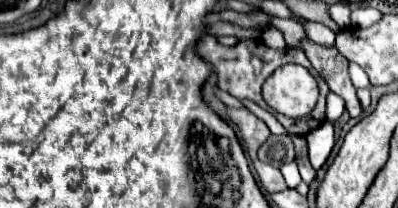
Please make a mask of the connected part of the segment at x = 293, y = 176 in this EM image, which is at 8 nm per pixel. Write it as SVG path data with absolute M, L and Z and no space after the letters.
M296 159L292 163L288 163L288 165L282 165L282 175L284 175L288 187L296 187L300 183L300 173L298 173Z

